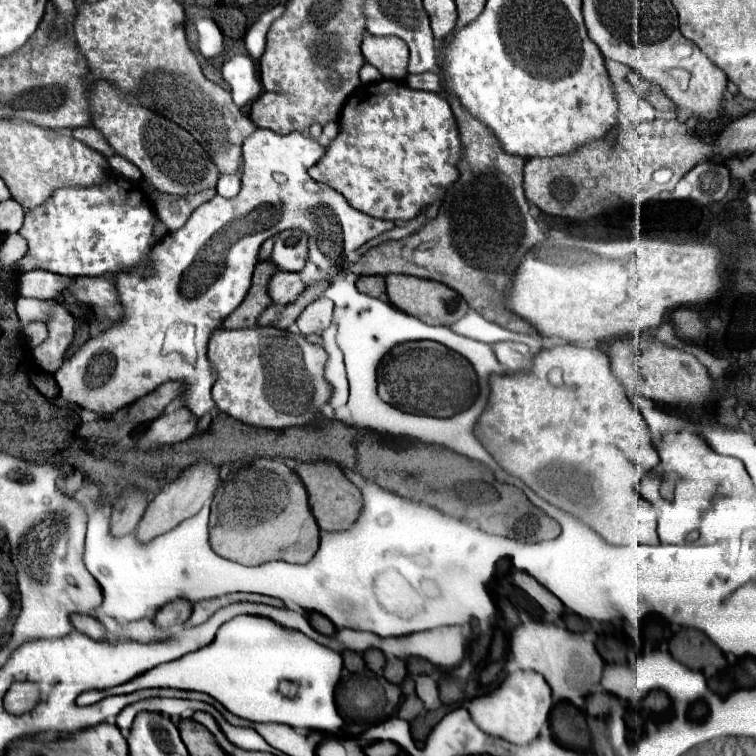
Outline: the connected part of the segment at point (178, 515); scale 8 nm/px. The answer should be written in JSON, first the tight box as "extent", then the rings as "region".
{"extent":[136,462,218,544],"region":[[[208,462],[190,466],[178,480],[174,480],[172,484],[162,488],[162,492],[158,492],[156,498],[148,504],[140,524],[136,528],[138,542],[146,544],[146,542],[154,540],[154,536],[162,536],[162,532],[170,532],[170,528],[176,528],[182,520],[196,516],[198,510],[204,506],[204,502],[214,496],[216,486],[218,486],[218,468],[210,466]]]}

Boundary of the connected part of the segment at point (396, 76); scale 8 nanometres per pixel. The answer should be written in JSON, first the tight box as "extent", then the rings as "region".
{"extent":[362,34,408,80],"region":[[[366,34],[362,54],[388,80],[404,80],[408,76],[408,46],[400,38]]]}

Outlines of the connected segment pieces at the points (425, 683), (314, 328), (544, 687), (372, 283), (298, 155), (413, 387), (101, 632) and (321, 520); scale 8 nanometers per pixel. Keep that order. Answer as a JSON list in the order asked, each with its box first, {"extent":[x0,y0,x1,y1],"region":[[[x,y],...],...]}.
[{"extent":[416,676,440,710],"region":[[[418,676],[416,678],[416,694],[424,702],[426,710],[436,710],[440,708],[440,698],[438,698],[438,686],[430,676]]]},{"extent":[296,298,334,336],"region":[[[318,298],[312,304],[308,304],[296,320],[300,332],[308,336],[308,334],[320,334],[322,330],[326,330],[332,324],[332,310],[334,310],[334,304],[326,298]]]},{"extent":[468,672,552,746],"region":[[[512,672],[508,678],[488,696],[480,696],[468,704],[472,720],[490,736],[498,736],[510,744],[526,746],[540,734],[540,728],[546,724],[552,708],[550,686],[536,672]]]},{"extent":[356,276,386,298],"region":[[[360,276],[360,278],[356,280],[356,288],[358,288],[360,292],[370,294],[370,296],[384,298],[386,282],[384,282],[384,276]]]},{"extent":[54,128,394,418],"region":[[[262,128],[252,132],[244,140],[242,190],[238,192],[238,196],[228,200],[218,198],[216,194],[212,200],[200,204],[182,228],[168,232],[152,248],[150,268],[136,268],[134,272],[120,272],[116,276],[124,314],[112,328],[90,338],[54,374],[60,388],[60,394],[54,398],[54,404],[60,408],[84,408],[100,416],[112,416],[114,412],[134,404],[134,400],[154,392],[154,388],[162,386],[166,380],[178,380],[184,386],[182,404],[196,418],[210,414],[214,410],[210,388],[216,380],[216,374],[206,356],[208,340],[212,332],[222,326],[222,320],[244,300],[250,288],[252,270],[258,262],[258,250],[262,242],[286,228],[302,228],[308,234],[308,258],[328,276],[334,276],[344,262],[344,254],[354,252],[368,240],[394,228],[394,222],[390,220],[372,218],[368,214],[362,214],[360,210],[354,210],[336,190],[320,182],[314,182],[308,176],[308,166],[314,166],[322,158],[324,150],[326,148],[312,140],[308,134],[292,132],[282,136]]]},{"extent":[378,340,478,418],"region":[[[418,340],[412,344],[398,344],[378,366],[378,396],[410,414],[428,414],[438,418],[454,416],[466,410],[478,396],[476,372],[470,362],[458,352],[432,340]]]},{"extent":[72,614,106,640],"region":[[[74,614],[72,618],[72,624],[78,632],[90,636],[92,640],[104,640],[106,638],[106,630],[104,626],[94,618],[94,616],[88,616],[88,614]]]},{"extent":[296,462,362,532],"region":[[[310,462],[310,464],[300,464],[296,472],[308,488],[310,506],[322,530],[342,532],[358,520],[362,510],[362,496],[360,496],[360,490],[344,476],[340,466],[336,466],[334,462]]]}]

